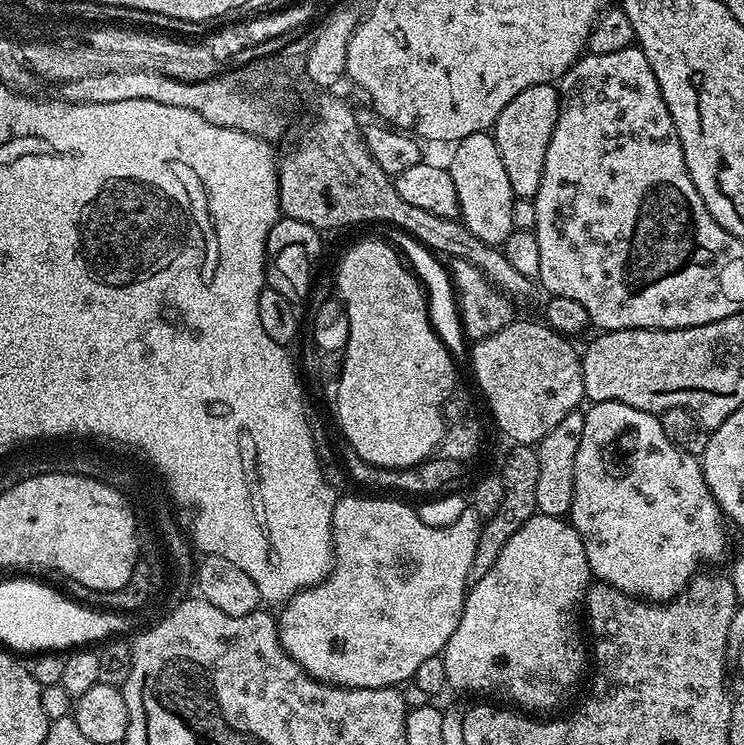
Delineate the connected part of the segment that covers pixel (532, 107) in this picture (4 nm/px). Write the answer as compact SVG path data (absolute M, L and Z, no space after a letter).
M555 83L530 86L502 110L502 120L496 120L490 134L502 150L502 162L506 162L506 174L510 178L512 193L521 200L534 198L534 190L542 182L542 166L546 166L546 148L558 122L560 94Z

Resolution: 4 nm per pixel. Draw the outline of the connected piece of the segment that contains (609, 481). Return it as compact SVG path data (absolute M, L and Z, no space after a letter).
M622 402L592 404L589 409L584 412L582 446L578 446L578 458L574 458L574 502L570 513L571 526L578 534L578 538L582 538L582 546L586 550L588 568L599 583L614 586L631 596L638 596L642 600L653 602L674 600L687 589L693 576L697 575L705 566L715 565L712 563L722 559L724 551L728 548L728 536L724 533L726 517L721 512L714 494L710 494L710 486L706 486L703 463L697 457L678 450L678 446L674 446L674 442L670 442L670 438L666 438L657 413L643 412L634 406L626 406Z

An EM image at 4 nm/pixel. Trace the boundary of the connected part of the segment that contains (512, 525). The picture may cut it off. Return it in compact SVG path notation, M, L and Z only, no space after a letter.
M518 444L511 449L513 452L504 460L504 465L498 468L498 475L504 480L504 493L502 494L502 506L493 516L483 521L480 537L478 538L478 550L474 550L474 559L470 570L467 572L469 585L477 584L483 575L488 574L494 562L498 562L498 554L502 554L502 546L510 542L512 535L517 532L524 523L537 515L536 499L538 498L538 454L535 447L530 444Z

